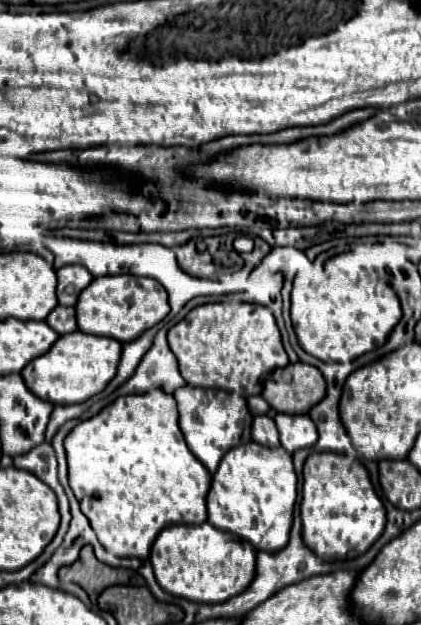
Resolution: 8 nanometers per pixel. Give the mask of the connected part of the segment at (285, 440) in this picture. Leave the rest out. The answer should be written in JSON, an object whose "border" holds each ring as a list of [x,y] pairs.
{"border":[[[276,415],[276,427],[280,431],[280,443],[288,453],[308,449],[316,443],[318,431],[308,415]]]}

